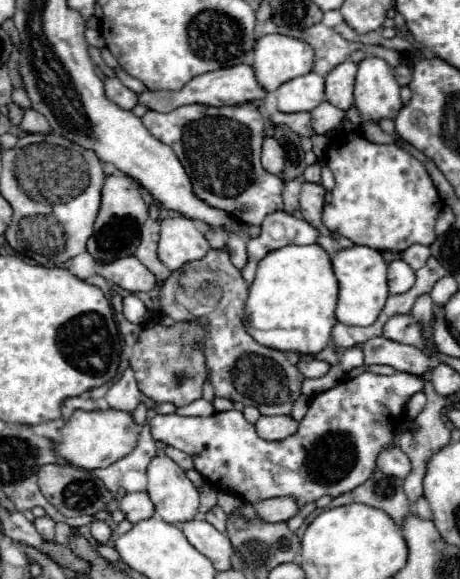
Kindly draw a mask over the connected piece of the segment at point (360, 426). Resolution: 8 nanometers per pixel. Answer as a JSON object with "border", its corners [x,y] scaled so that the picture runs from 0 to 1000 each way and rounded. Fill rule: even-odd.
{"border":[[[793,641],[793,644],[785,644],[785,648],[767,651],[767,655],[737,658],[724,672],[711,672],[711,675],[685,682],[680,693],[676,693],[676,699],[672,699],[667,717],[650,727],[646,748],[633,751],[633,755],[624,755],[624,758],[615,758],[615,762],[576,762],[576,758],[567,758],[567,755],[554,748],[554,737],[533,727],[528,713],[520,713],[520,710],[511,710],[511,706],[507,706],[507,710],[489,710],[489,713],[463,713],[463,717],[454,717],[454,720],[393,720],[393,717],[385,717],[385,713],[376,713],[376,717],[337,717],[324,731],[328,731],[328,751],[333,751],[337,758],[359,762],[363,769],[385,772],[385,775],[411,782],[415,793],[420,793],[420,800],[424,800],[424,810],[433,810],[433,817],[437,817],[459,838],[467,838],[472,845],[515,851],[515,855],[520,855],[528,865],[537,865],[537,869],[554,869],[554,865],[589,862],[589,858],[633,858],[633,862],[641,862],[641,865],[650,869],[650,876],[659,876],[659,872],[667,872],[667,869],[676,869],[676,865],[689,865],[689,862],[698,862],[698,858],[707,858],[707,855],[715,855],[720,862],[728,862],[728,858],[737,858],[737,855],[746,855],[746,851],[759,851],[759,848],[767,848],[772,841],[789,838],[789,834],[820,813],[820,789],[824,789],[833,779],[841,779],[841,775],[850,775],[850,772],[863,772],[863,769],[859,769],[859,731],[854,731],[854,724],[867,724],[867,720],[876,717],[885,693],[889,693],[907,675],[915,675],[915,672],[920,672],[920,655],[915,655],[911,648],[893,648],[893,644],[854,644],[850,651],[837,651],[837,648],[811,648],[811,644],[798,644],[798,641]]]}

